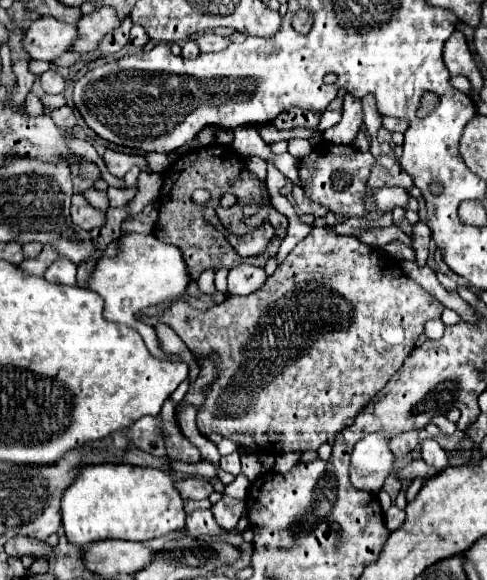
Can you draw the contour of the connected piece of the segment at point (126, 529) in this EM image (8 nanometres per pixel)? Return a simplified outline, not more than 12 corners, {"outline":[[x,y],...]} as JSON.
{"outline":[[84,467],[62,495],[66,539],[148,541],[184,529],[172,475]]}

